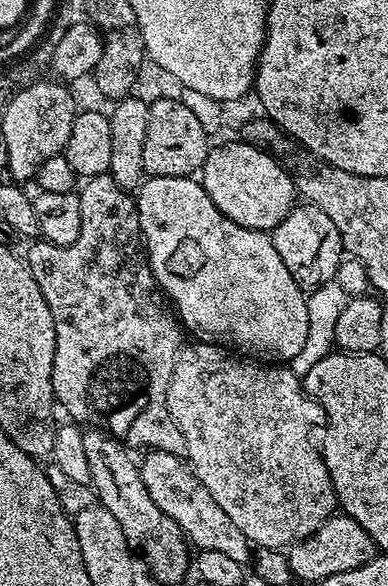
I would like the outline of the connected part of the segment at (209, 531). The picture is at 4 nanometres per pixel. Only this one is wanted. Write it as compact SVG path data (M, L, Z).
M153 449L145 452L143 457L139 462L140 474L142 481L146 483L146 489L150 491L150 497L154 499L154 503L158 503L158 507L162 507L162 511L166 511L178 523L197 550L223 551L230 555L230 559L238 559L242 563L249 560L248 537L238 531L234 519L230 519L230 515L226 515L226 511L222 511L218 503L214 503L214 495L206 491L202 479L198 479L195 469L186 464L181 454Z

